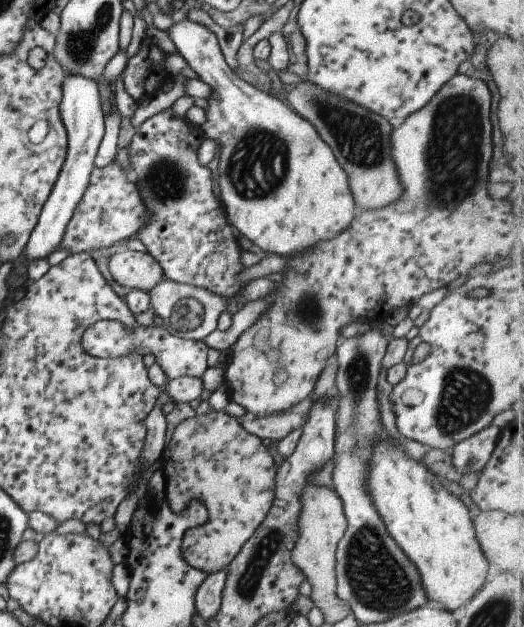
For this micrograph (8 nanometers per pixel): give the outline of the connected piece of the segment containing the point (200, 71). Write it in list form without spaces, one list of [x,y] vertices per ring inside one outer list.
[[[187,19],[164,31],[185,62],[205,84],[213,88],[213,94],[207,98],[206,120],[200,127],[207,138],[217,140],[221,145],[217,168],[219,200],[236,233],[245,236],[267,254],[291,258],[311,252],[311,246],[315,248],[319,242],[333,240],[345,232],[355,220],[357,204],[353,200],[345,171],[313,125],[296,113],[283,97],[263,92],[240,78],[227,64],[217,36],[207,26]]]

